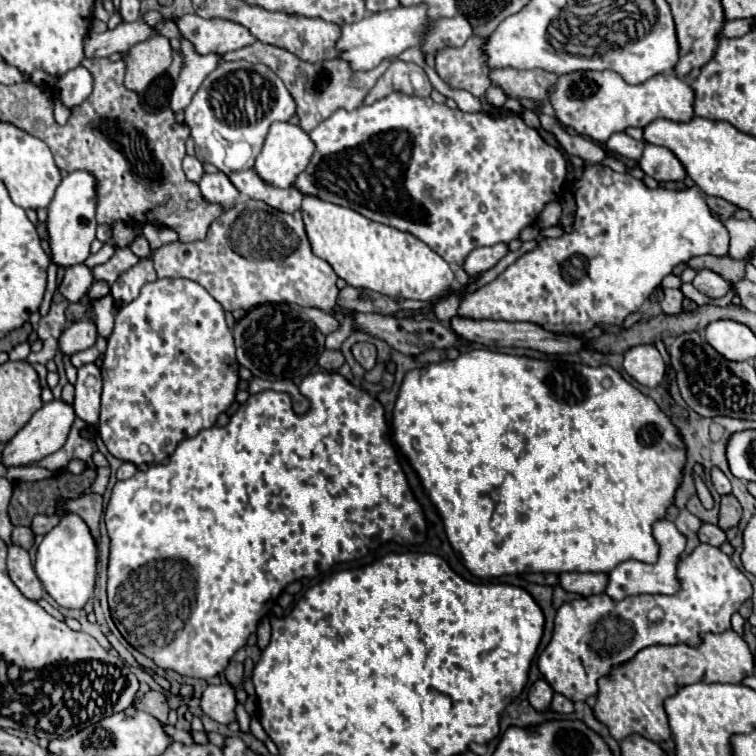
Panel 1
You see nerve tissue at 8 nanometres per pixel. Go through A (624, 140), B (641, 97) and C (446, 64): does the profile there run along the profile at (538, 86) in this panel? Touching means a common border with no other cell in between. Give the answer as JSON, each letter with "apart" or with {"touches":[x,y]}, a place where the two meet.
{"A":"apart","B":{"touches":[552,87]},"C":{"touches":[488,77]}}

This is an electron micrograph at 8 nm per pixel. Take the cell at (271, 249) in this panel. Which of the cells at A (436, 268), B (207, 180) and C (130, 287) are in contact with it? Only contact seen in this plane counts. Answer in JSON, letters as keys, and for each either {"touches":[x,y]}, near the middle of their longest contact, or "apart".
{"A":{"touches":[311,248]},"B":{"touches":[233,204]},"C":{"touches":[153,264]}}

